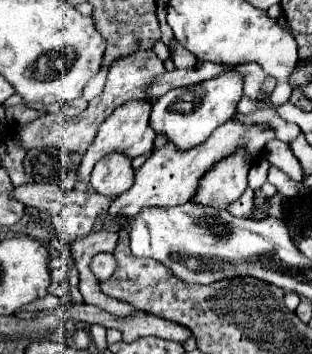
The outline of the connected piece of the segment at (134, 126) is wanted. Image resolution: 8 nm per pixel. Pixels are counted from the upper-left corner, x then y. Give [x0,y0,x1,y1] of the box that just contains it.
[76,101,156,185]

